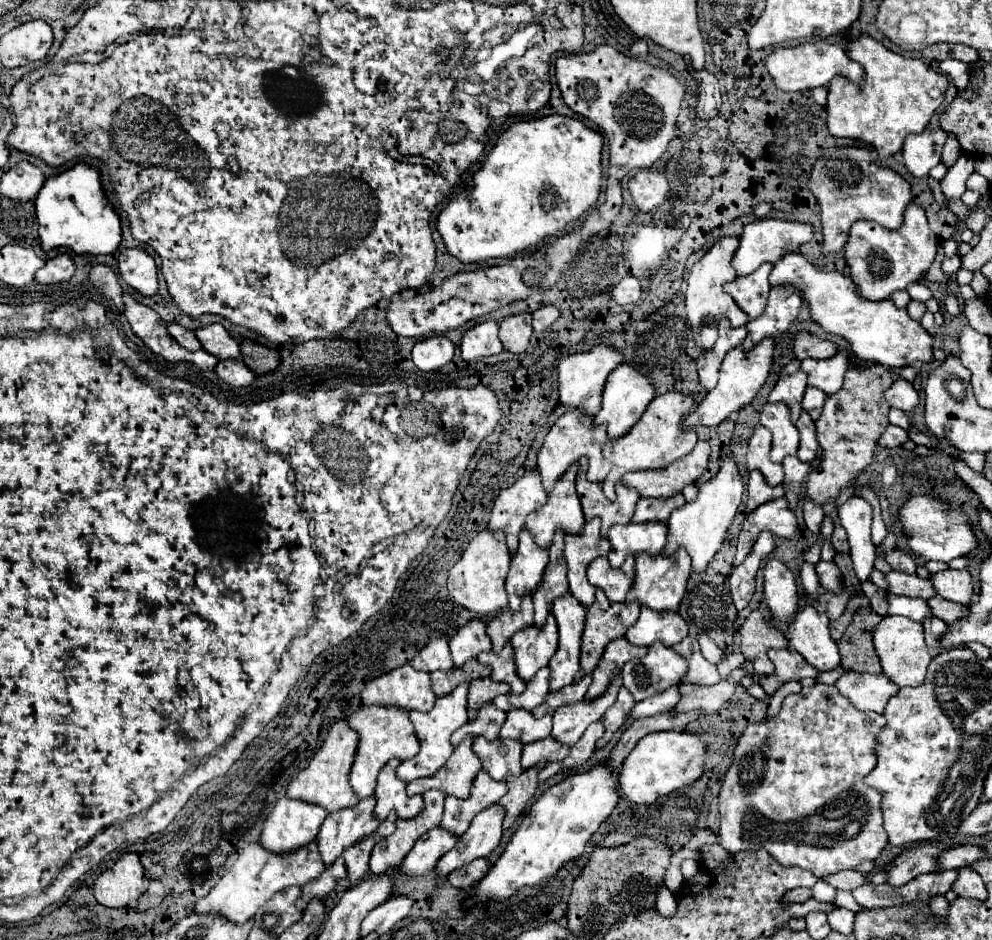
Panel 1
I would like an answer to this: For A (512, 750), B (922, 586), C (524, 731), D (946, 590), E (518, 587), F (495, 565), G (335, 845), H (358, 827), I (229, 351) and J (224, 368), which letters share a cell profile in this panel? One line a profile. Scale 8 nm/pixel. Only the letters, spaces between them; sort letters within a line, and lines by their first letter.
A
B
C
D
E
F
G H
I
J

